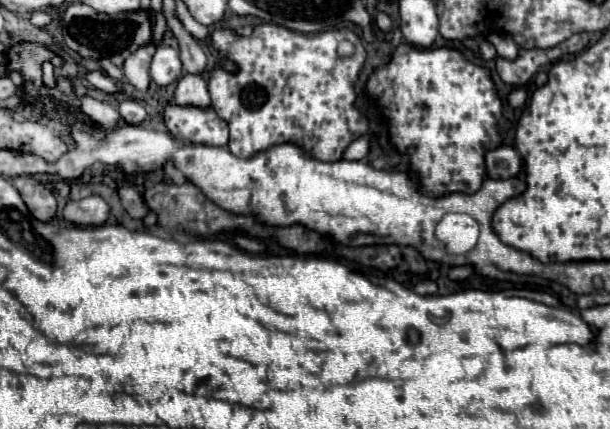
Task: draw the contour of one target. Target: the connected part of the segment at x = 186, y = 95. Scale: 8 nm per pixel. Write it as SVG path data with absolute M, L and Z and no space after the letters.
M183 75L177 83L177 89L175 89L175 103L193 103L195 107L209 107L211 101L209 101L209 93L207 93L207 83L203 77L199 75Z

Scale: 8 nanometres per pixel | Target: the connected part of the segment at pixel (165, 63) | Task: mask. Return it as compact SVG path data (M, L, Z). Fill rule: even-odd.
M157 45L157 51L155 51L155 55L151 59L151 65L149 65L149 73L151 73L151 79L157 85L173 83L181 75L179 51L173 49L173 47Z

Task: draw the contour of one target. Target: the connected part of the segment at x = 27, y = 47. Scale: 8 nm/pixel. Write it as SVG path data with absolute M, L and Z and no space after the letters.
M19 43L13 45L7 51L7 69L9 71L19 71L25 79L25 83L33 83L35 87L43 85L41 79L41 63L43 61L51 61L53 65L61 65L63 59L57 57L55 53L51 53L47 47L39 45L39 43Z

